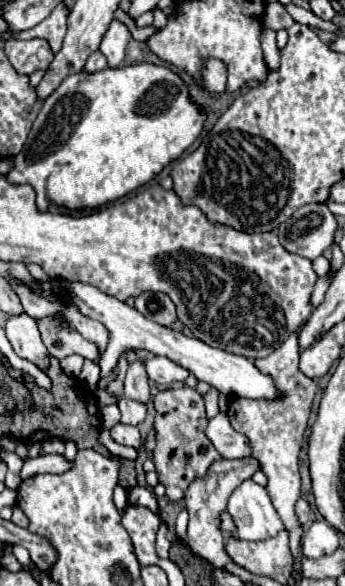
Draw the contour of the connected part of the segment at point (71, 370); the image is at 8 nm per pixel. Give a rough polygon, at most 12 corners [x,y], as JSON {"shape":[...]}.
{"shape":[[79,355],[59,360],[68,377],[78,377],[83,360]]}

